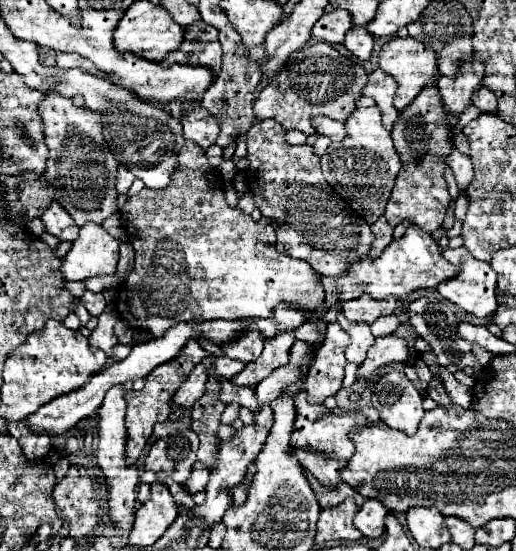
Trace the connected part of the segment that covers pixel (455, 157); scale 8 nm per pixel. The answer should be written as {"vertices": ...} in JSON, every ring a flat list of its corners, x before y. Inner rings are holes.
{"vertices":[[452,147,450,155,446,157,446,163,452,167,454,175,456,175,456,181,458,181,458,187,460,189,466,189,470,185,470,179,474,177,472,175,472,163,470,163,470,157,468,155,462,155,456,147]]}

